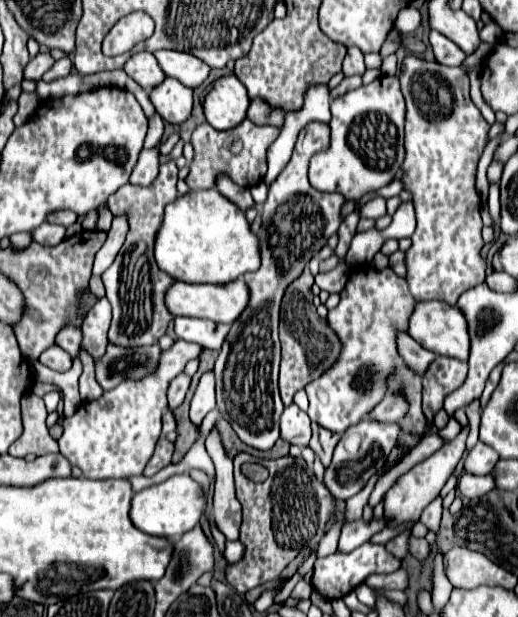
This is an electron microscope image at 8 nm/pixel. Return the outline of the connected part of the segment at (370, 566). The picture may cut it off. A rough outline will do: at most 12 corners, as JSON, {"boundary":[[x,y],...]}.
{"boundary":[[363,543],[351,553],[315,561],[313,587],[331,587],[335,599],[371,573],[401,565],[383,545]]}

